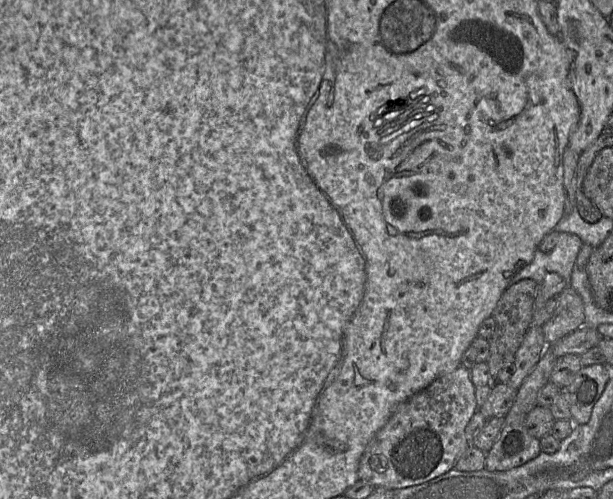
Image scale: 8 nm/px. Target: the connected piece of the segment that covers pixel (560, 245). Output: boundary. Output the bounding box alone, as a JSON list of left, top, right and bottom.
[511,233,582,286]

